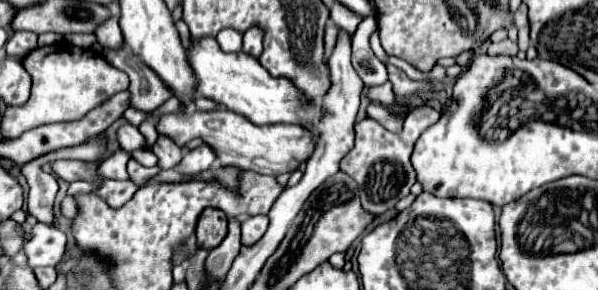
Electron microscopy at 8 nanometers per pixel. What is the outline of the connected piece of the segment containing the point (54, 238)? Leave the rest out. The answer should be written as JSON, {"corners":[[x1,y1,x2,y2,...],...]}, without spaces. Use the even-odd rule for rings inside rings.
{"corners":[[36,223,30,232,30,240,24,244,24,252,28,258,28,266,56,266,62,260,66,248,66,234,59,229]]}

